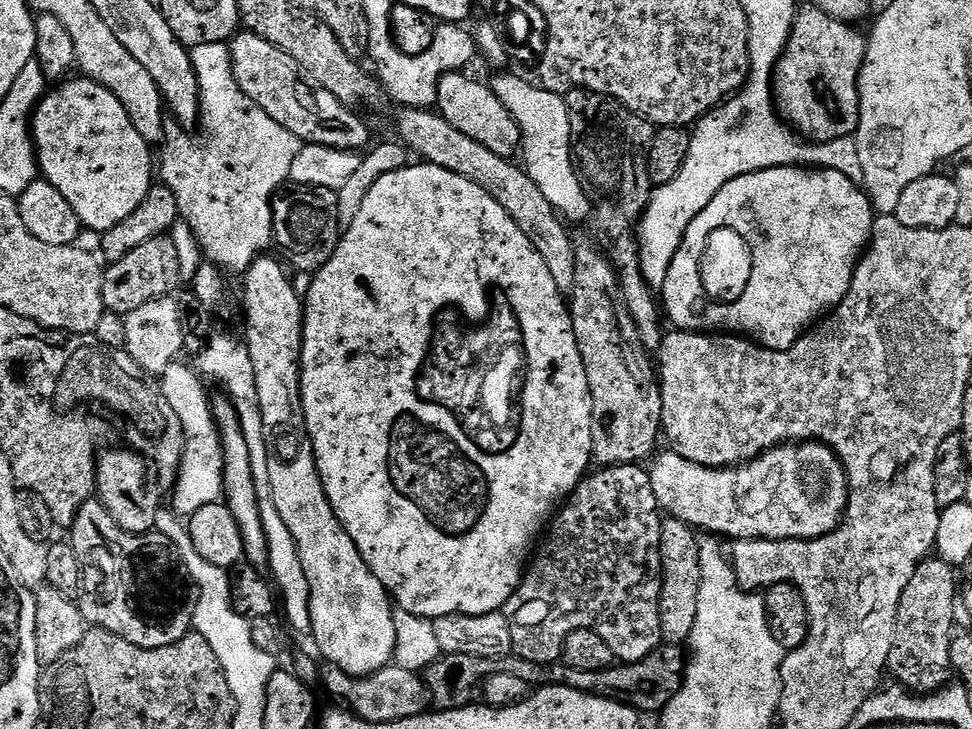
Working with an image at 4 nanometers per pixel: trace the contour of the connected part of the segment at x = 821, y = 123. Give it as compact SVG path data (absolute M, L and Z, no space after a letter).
M811 6L796 13L788 45L776 63L774 99L781 120L809 141L841 140L852 136L858 126L860 71L868 42L856 28Z

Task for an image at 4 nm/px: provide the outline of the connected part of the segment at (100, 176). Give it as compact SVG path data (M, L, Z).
M68 78L41 100L32 118L32 138L36 146L36 163L43 179L50 182L74 206L74 214L78 214L81 225L95 234L110 230L110 226L118 226L122 218L134 214L138 210L142 198L152 189L154 183L153 149L134 130L134 122L130 122L130 114L126 114L126 106L110 94L106 86L87 78L72 80Z

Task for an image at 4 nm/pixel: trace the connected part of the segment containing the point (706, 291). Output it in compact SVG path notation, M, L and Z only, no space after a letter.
M807 166L795 168L767 168L761 172L751 172L745 176L734 178L714 194L714 198L690 222L690 226L684 235L682 246L678 254L674 254L674 262L670 262L670 274L666 274L666 282L662 289L662 308L673 320L677 329L685 332L699 332L701 334L739 334L760 345L761 348L769 348L775 352L790 350L790 346L797 344L821 318L827 317L843 300L850 290L852 279L856 273L856 265L860 263L860 257L864 255L872 238L872 221L874 213L872 204L868 200L868 194L861 185L856 184L846 174L838 174L838 170L829 168L811 169Z

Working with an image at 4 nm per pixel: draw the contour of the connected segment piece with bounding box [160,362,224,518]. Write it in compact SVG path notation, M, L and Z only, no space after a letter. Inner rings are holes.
M173 362L165 370L160 380L160 389L164 391L164 397L170 402L170 406L174 406L174 414L178 414L178 418L182 422L182 430L184 431L184 457L182 458L180 471L176 477L176 487L171 493L171 496L173 495L172 504L176 507L178 515L184 516L183 518L190 518L198 510L202 510L202 506L215 504L223 497L224 447L220 441L220 432L216 429L216 420L212 417L210 396L204 393L204 384L199 380L201 377L191 367L188 369L186 365L180 363Z

